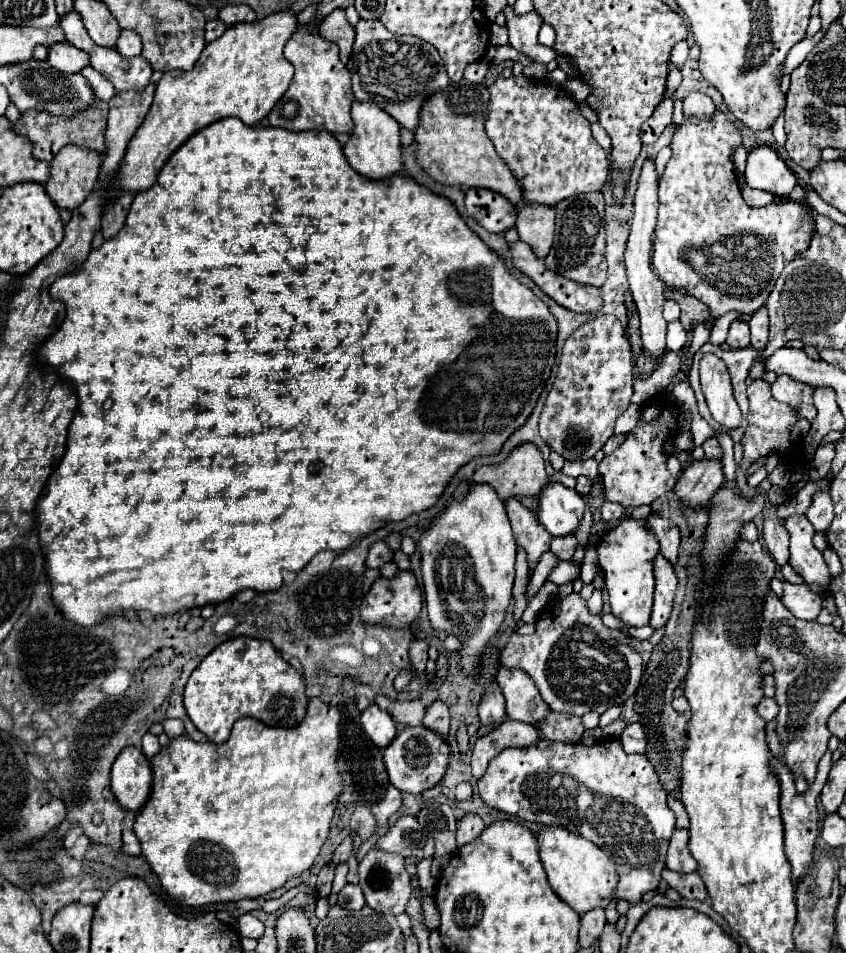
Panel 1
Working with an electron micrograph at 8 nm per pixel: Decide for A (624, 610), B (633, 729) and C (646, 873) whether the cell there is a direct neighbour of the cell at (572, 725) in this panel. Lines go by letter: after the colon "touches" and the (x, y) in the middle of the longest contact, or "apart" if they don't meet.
A: apart
B: apart
C: touches (561, 741)

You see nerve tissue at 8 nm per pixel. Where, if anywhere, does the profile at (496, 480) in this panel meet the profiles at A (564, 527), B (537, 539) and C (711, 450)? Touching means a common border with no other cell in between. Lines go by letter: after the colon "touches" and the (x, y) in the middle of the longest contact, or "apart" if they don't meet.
A: touches (541, 487)
B: touches (512, 496)
C: apart

